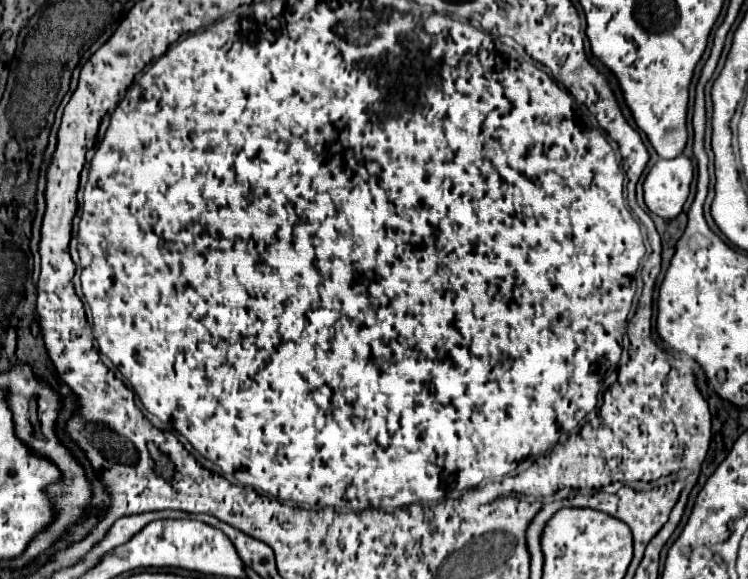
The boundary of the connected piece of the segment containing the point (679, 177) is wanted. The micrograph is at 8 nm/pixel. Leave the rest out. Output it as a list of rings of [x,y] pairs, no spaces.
[[[686,155],[676,159],[660,159],[646,175],[644,181],[644,203],[646,207],[664,219],[674,219],[686,197],[692,183],[692,163]]]

